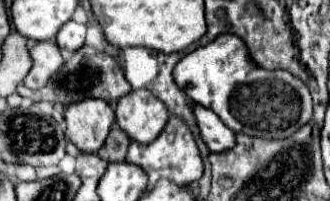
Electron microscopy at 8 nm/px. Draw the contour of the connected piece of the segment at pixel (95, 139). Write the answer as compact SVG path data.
M76 101L64 107L66 135L84 153L96 153L114 125L114 109L106 101Z

